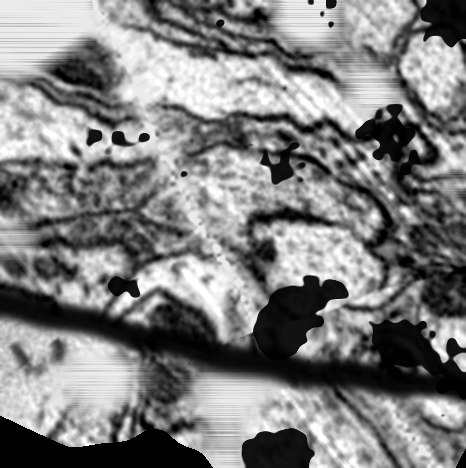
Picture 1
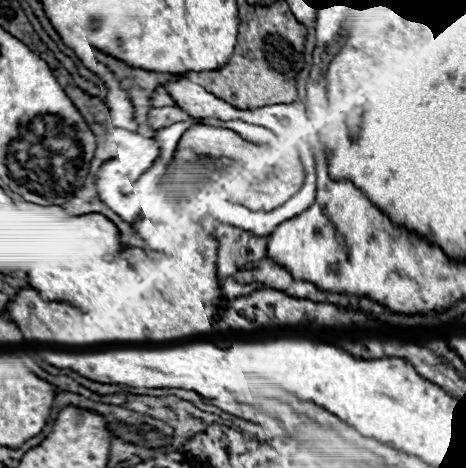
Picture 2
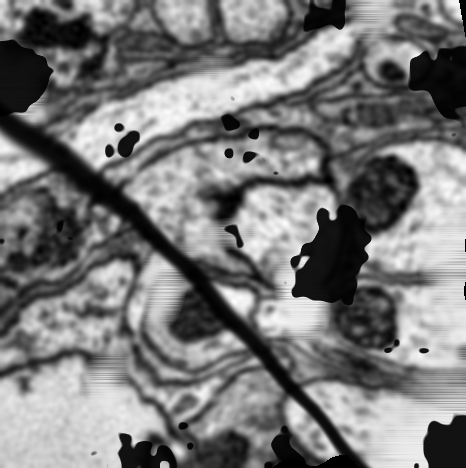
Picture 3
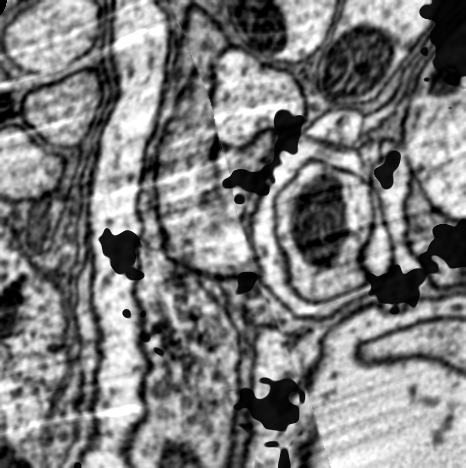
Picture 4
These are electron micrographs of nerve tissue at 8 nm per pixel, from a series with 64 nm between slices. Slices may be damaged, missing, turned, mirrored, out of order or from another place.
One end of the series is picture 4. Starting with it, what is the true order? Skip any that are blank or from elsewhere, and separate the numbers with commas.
4, 2, 3, 1

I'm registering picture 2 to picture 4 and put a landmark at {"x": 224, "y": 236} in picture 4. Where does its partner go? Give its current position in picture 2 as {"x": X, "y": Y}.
{"x": 182, "y": 295}

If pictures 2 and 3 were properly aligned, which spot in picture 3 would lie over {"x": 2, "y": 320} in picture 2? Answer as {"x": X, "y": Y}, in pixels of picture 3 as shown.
{"x": 334, "y": 122}

